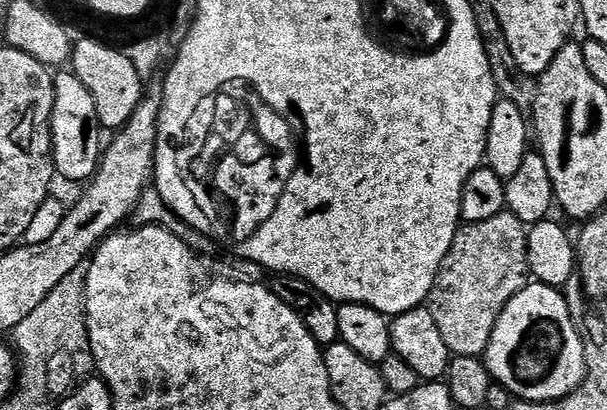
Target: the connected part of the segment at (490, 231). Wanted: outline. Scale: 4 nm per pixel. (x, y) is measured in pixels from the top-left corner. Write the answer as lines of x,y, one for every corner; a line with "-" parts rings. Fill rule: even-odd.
504,210
481,223
464,223
460,225
454,236
453,245
447,259
469,260
469,270
473,282
467,282
467,276
453,272
453,288
449,294
451,320
445,324
443,338
454,357
482,357
496,328
497,318
503,313
504,306
531,282
530,268
527,262
526,223
523,223
514,213

